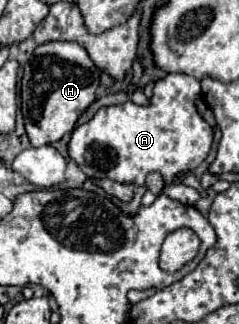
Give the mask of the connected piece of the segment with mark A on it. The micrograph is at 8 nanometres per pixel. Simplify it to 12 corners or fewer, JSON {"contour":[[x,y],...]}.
{"contour":[[180,72],[100,108],[68,154],[88,178],[166,184],[210,152]]}

